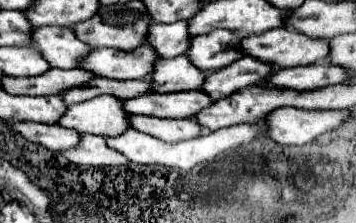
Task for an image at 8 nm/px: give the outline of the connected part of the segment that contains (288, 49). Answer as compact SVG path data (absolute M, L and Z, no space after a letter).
M280 27L260 35L248 35L242 39L246 55L254 55L262 61L272 61L278 67L312 65L330 57L328 39L314 39L296 29Z

